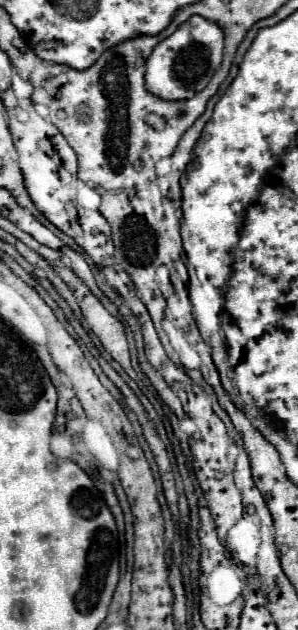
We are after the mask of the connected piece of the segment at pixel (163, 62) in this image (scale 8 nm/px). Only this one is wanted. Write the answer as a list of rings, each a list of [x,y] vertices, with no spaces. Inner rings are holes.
[[[193,16],[185,24],[181,24],[169,38],[157,44],[153,54],[147,58],[145,88],[161,100],[189,100],[209,84],[221,64],[221,58],[223,30],[201,16]]]

